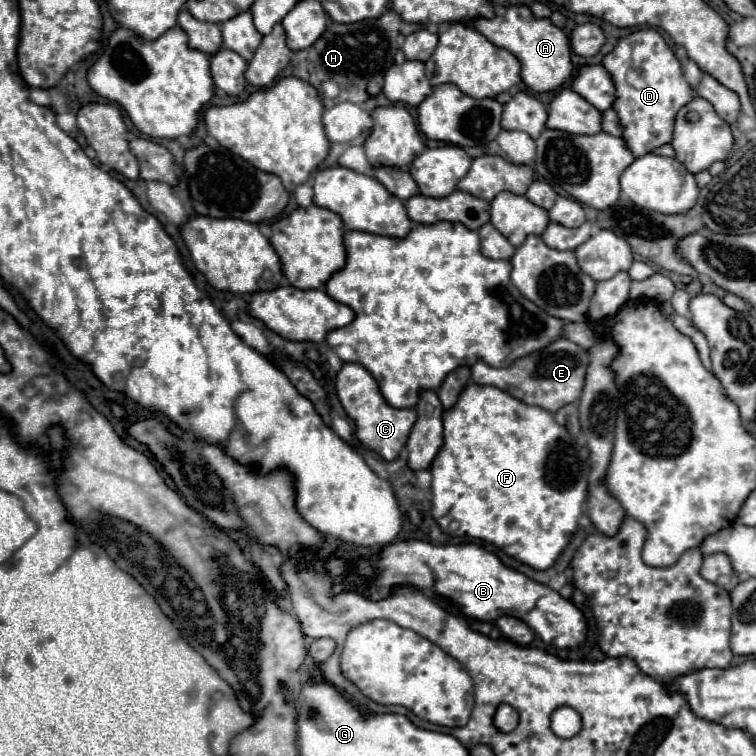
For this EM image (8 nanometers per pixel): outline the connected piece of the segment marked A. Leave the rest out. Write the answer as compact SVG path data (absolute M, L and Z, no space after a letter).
M507 7L505 17L495 19L475 19L473 27L483 33L493 45L507 49L521 63L521 79L533 93L557 91L563 83L573 77L571 45L569 37L555 27L549 19L535 19L527 7Z

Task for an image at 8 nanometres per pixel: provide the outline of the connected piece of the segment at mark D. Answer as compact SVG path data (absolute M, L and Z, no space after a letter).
M639 29L619 39L613 53L603 59L605 69L611 73L617 87L617 99L613 109L623 125L623 139L631 147L635 157L651 153L655 147L669 143L673 133L673 119L677 111L693 99L691 87L683 77L681 65L655 29Z

